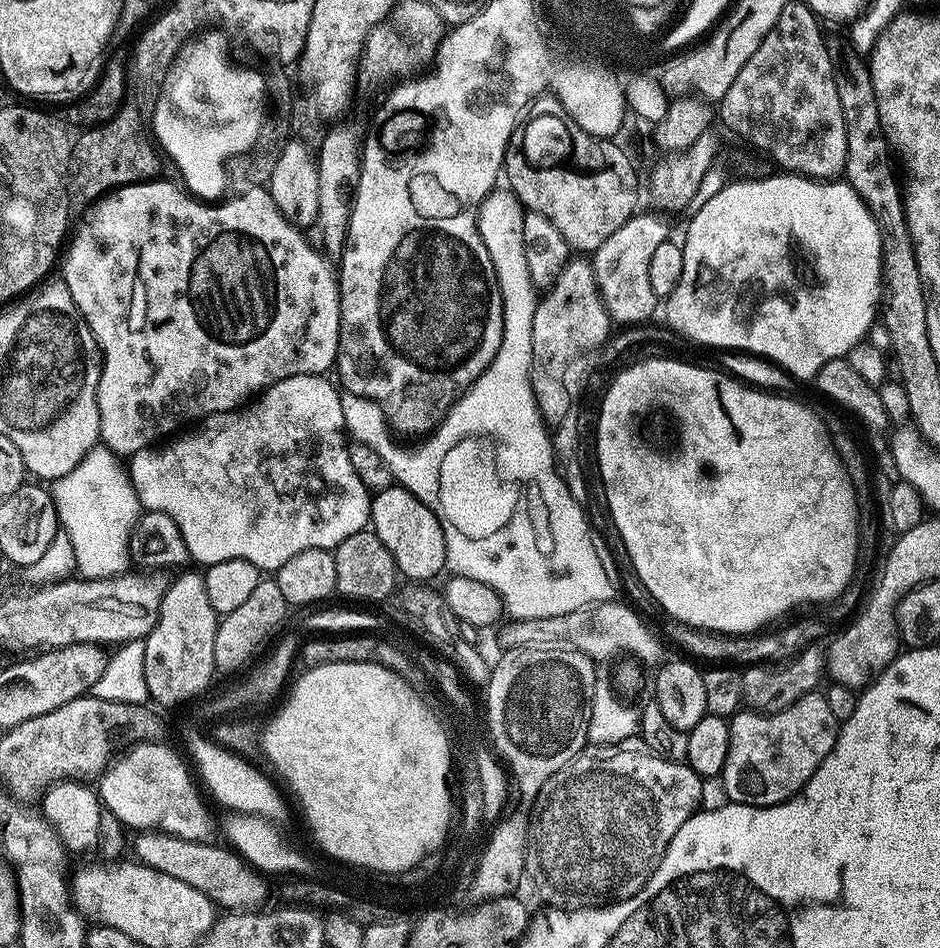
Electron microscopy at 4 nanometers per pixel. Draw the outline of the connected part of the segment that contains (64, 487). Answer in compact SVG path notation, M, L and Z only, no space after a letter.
M103 446L91 448L62 478L51 481L50 491L59 527L70 534L76 572L85 580L105 580L122 576L130 568L132 530L142 515L140 499L121 457Z

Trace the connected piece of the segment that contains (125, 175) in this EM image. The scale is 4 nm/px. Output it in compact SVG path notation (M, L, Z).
M122 107L112 120L85 130L82 138L78 139L75 156L80 190L90 194L90 202L92 194L95 202L117 188L125 188L127 184L142 184L161 175L161 153L152 136L144 139L140 121L136 120L136 111L131 107Z

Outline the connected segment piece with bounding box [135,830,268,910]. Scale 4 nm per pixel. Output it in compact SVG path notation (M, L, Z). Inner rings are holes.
M144 830L137 836L140 837L136 840L135 859L139 863L170 874L170 878L178 878L186 882L186 886L194 886L194 890L206 894L213 905L220 907L221 904L224 910L260 910L267 905L264 904L268 900L265 877L231 847L219 848L213 842L202 840L183 840L155 830Z

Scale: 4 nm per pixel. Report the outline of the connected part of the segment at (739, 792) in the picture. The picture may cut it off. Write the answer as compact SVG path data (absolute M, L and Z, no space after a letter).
M819 691L808 692L798 702L786 706L777 712L757 712L741 710L731 717L728 725L730 730L730 754L726 754L726 766L722 773L724 792L729 801L734 804L749 804L765 808L781 804L797 796L806 786L806 782L822 766L826 754L834 750L838 721L828 705L827 695Z

